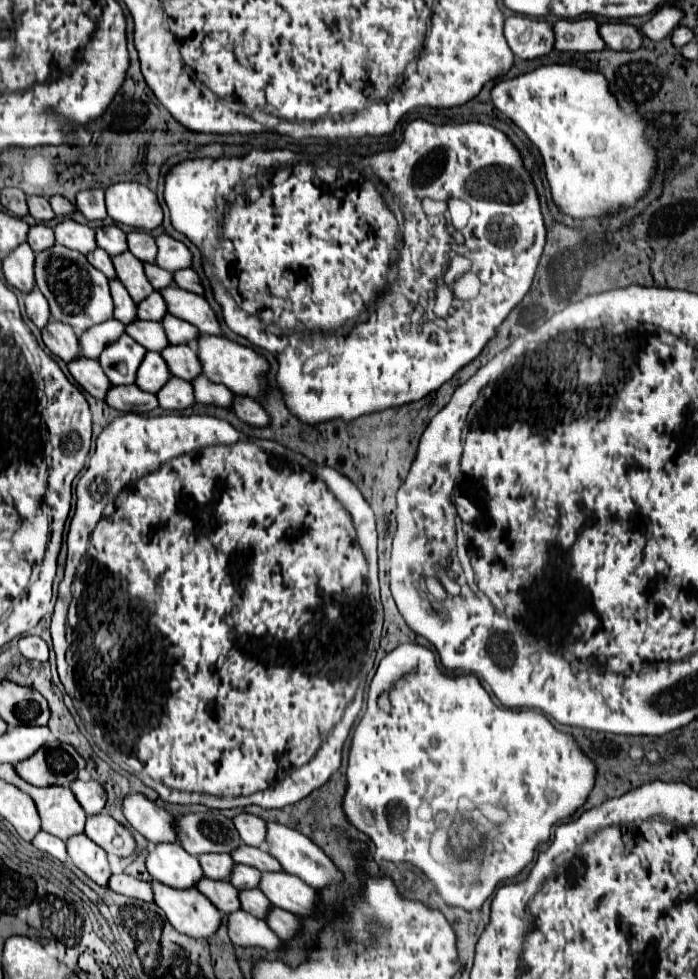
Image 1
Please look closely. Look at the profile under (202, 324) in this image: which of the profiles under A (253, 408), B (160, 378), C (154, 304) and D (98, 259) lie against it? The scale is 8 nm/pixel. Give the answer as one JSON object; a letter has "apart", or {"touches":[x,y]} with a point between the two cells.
{"A":"apart","B":"apart","C":{"touches":[163,300]},"D":"apart"}

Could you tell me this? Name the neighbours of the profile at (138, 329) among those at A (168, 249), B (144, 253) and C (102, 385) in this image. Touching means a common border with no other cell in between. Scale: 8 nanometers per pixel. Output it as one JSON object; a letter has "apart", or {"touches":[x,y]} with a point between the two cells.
{"A":"apart","B":"apart","C":"apart"}

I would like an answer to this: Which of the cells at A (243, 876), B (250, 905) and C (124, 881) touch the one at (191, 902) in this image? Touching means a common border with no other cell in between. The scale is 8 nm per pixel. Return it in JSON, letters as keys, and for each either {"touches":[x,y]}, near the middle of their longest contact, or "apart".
{"A":"apart","B":"apart","C":{"touches":[152,891]}}

